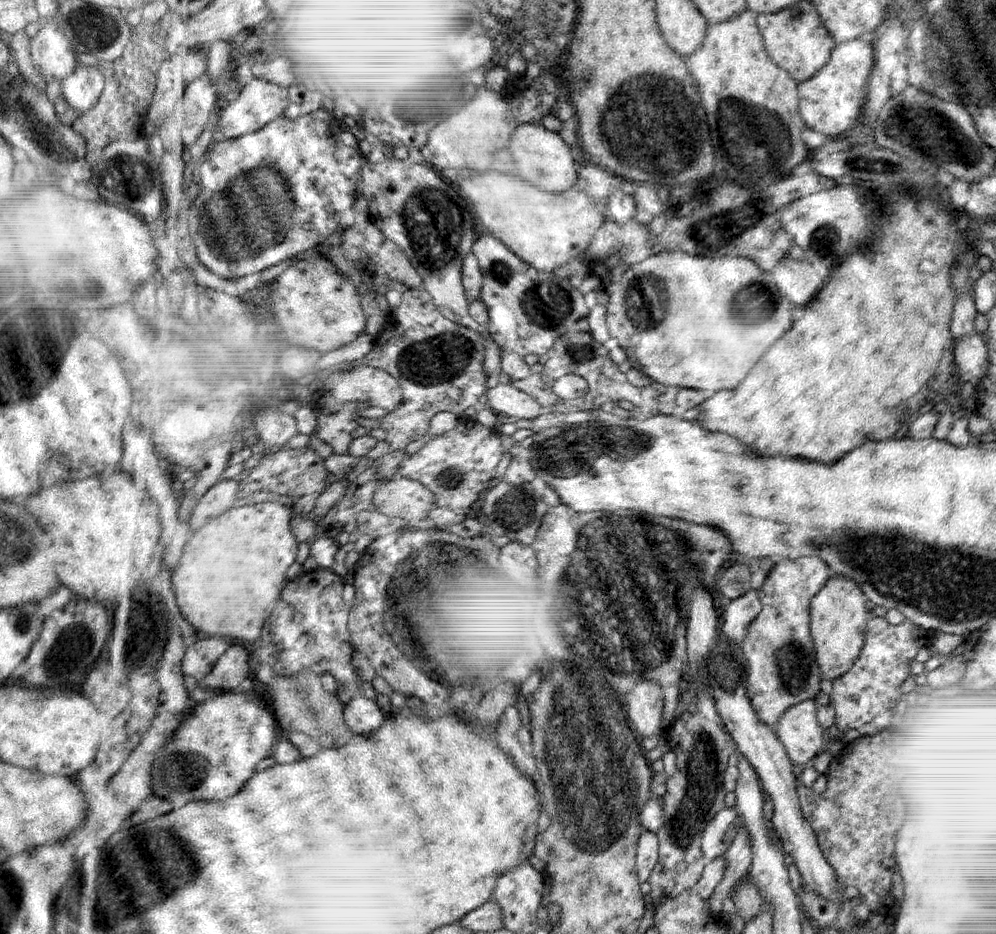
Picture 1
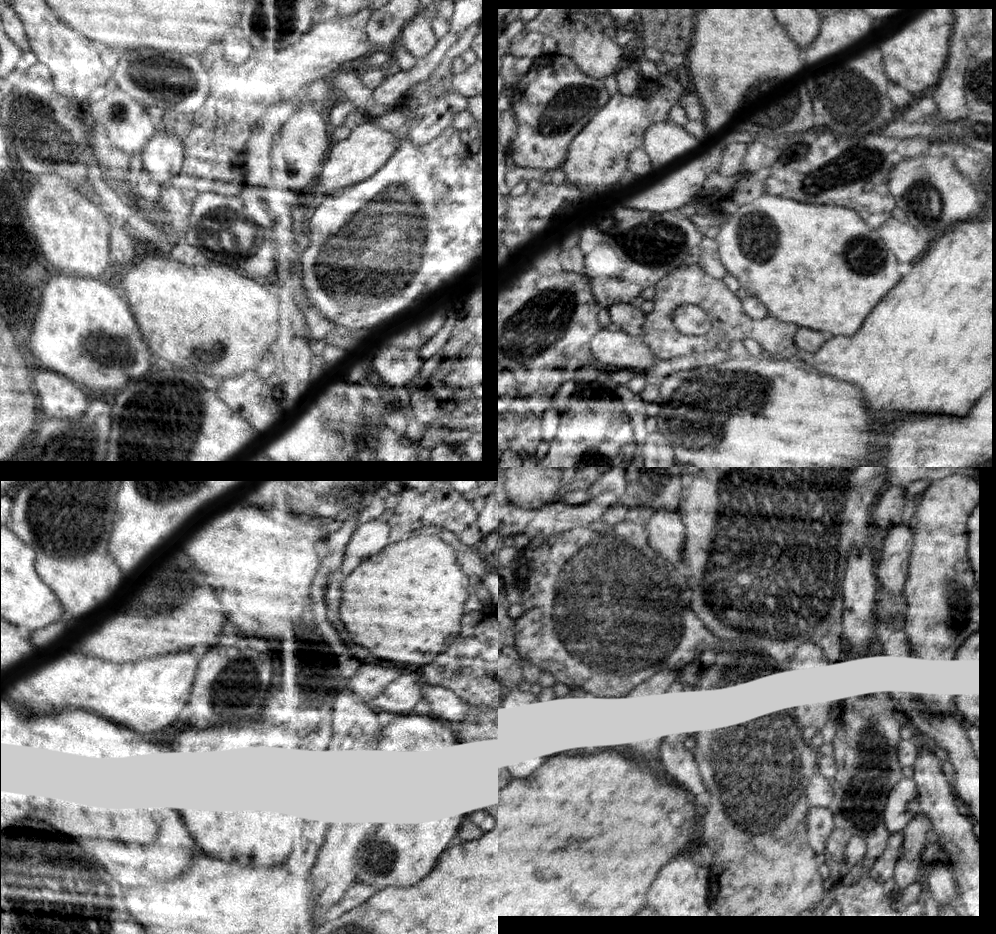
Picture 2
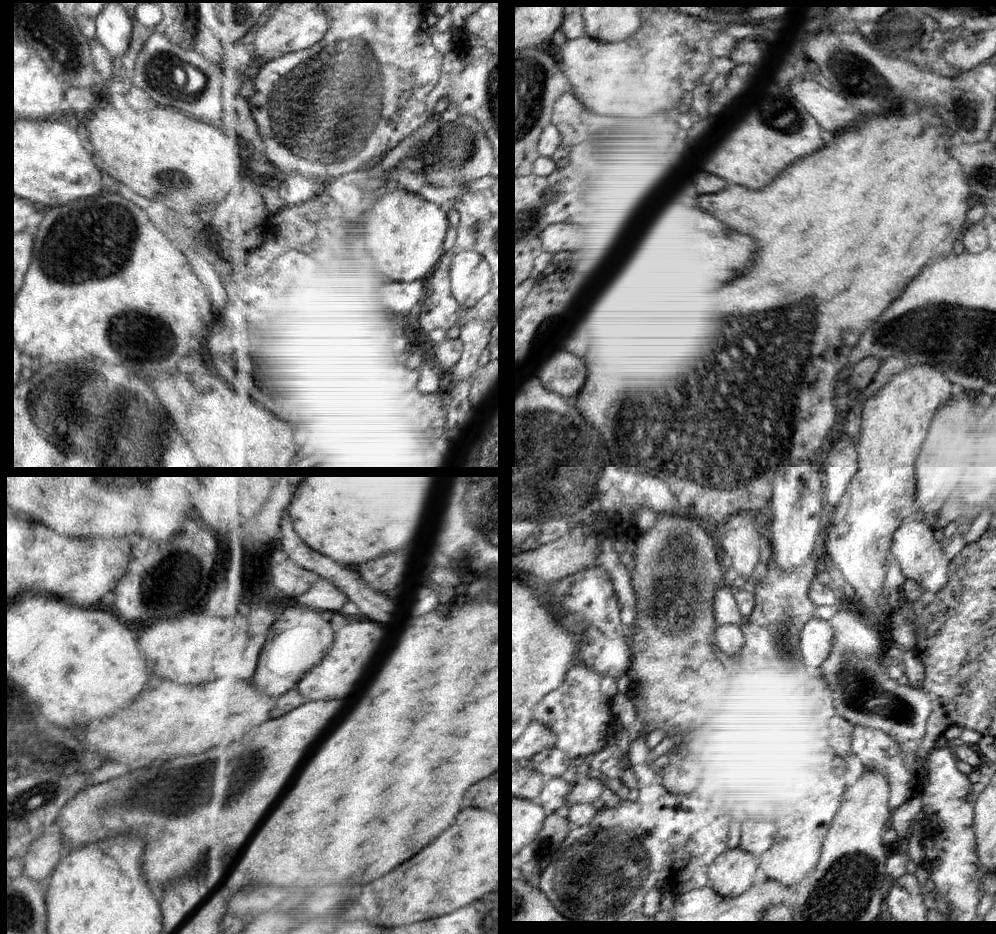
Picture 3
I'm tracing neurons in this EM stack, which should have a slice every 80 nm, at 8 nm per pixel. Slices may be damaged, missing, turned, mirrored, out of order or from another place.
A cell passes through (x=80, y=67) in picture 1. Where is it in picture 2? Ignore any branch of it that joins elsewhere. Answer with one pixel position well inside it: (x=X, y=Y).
(x=163, y=155)

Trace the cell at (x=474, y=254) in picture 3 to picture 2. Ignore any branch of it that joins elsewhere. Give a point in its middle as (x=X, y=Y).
(x=477, y=369)

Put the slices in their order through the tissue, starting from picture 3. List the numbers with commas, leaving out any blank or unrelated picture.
3, 2, 1

